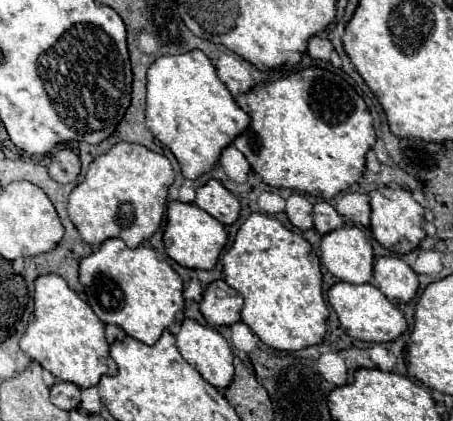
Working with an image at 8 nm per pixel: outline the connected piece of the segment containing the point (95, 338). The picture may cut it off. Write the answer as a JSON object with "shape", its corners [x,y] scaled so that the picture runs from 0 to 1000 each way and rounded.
{"shape":[[[128,651],[84,656],[75,713],[75,760],[62,770],[62,784],[44,808],[53,841],[88,860],[124,898],[177,922],[203,922],[225,893],[252,893],[260,884],[256,860],[243,850],[243,822],[230,803],[230,770],[203,732],[150,684],[141,660]]]}

